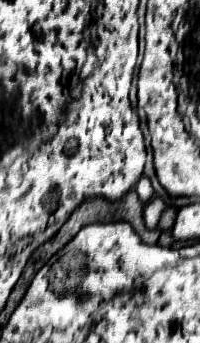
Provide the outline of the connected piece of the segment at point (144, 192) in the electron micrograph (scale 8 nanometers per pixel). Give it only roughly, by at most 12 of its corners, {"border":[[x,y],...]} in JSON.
{"border":[[147,176],[139,180],[135,192],[143,204],[151,200],[153,186]]}

